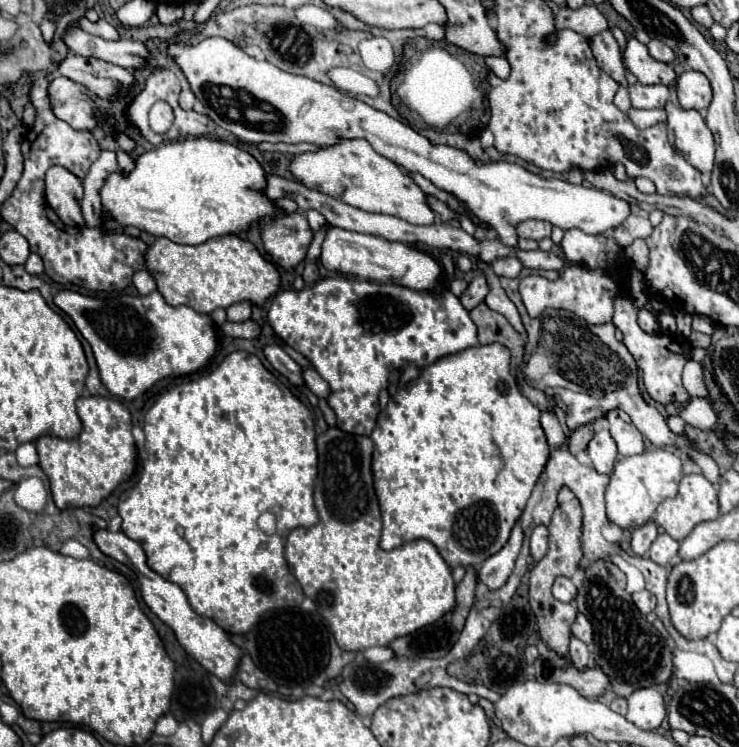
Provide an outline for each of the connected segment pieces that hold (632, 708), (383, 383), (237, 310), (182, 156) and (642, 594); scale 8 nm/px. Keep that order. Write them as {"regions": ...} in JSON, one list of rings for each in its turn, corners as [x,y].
{"regions":[[[[637,689],[627,703],[629,711],[625,717],[643,731],[655,731],[667,715],[665,701],[655,689]]],[[[327,277],[327,279],[321,279],[301,291],[281,291],[277,293],[273,299],[271,299],[271,307],[269,307],[269,323],[273,327],[273,331],[287,343],[291,345],[295,351],[299,351],[313,367],[315,371],[329,383],[331,387],[331,393],[327,397],[327,403],[329,407],[335,411],[335,417],[337,417],[337,427],[339,429],[345,429],[345,433],[357,433],[357,435],[371,435],[373,427],[375,427],[375,419],[379,415],[379,391],[383,387],[387,387],[387,379],[389,379],[389,373],[393,369],[405,369],[409,363],[415,363],[419,365],[421,369],[425,365],[431,365],[433,361],[449,355],[449,353],[459,353],[461,349],[469,349],[473,345],[477,345],[477,329],[469,317],[469,313],[463,309],[461,301],[447,289],[447,293],[443,293],[443,297],[437,297],[435,295],[429,295],[429,293],[419,293],[419,291],[413,291],[413,289],[407,289],[407,287],[401,287],[401,285],[395,285],[395,283],[373,283],[373,281],[365,281],[365,279],[347,279],[347,277]]],[[[241,301],[241,303],[235,303],[227,309],[227,321],[245,321],[251,317],[251,303],[249,301]]],[[[191,137],[165,143],[153,151],[143,153],[135,161],[131,175],[123,177],[119,171],[111,173],[101,189],[103,209],[113,213],[115,221],[123,227],[135,225],[141,231],[147,231],[155,237],[167,237],[173,243],[183,245],[203,245],[209,239],[223,235],[237,235],[249,231],[253,223],[259,223],[265,217],[277,217],[281,209],[269,197],[265,197],[267,173],[261,163],[247,151],[211,137]]],[[[639,591],[639,593],[633,593],[633,601],[637,605],[637,609],[647,615],[655,609],[655,597],[649,593],[649,591]]]]}

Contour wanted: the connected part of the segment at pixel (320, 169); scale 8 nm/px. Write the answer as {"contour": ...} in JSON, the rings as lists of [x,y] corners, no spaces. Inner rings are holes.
{"contour":[[[341,141],[333,147],[323,147],[317,153],[301,153],[291,161],[289,169],[303,185],[319,189],[321,193],[345,201],[361,211],[387,213],[401,217],[411,225],[433,225],[435,221],[435,213],[427,205],[427,195],[411,179],[411,175],[391,159],[375,153],[367,141]]]}

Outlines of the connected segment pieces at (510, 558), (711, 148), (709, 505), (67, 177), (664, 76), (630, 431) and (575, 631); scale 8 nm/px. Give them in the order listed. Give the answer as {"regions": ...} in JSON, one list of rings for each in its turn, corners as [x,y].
{"regions":[[[[517,523],[511,531],[509,541],[505,543],[505,547],[495,553],[493,557],[489,557],[479,569],[477,569],[477,581],[487,585],[487,589],[501,589],[505,585],[505,581],[509,579],[509,575],[513,573],[515,567],[515,559],[519,555],[521,549],[521,541],[523,541],[523,529]]],[[[667,101],[669,143],[701,173],[711,173],[715,159],[715,141],[699,111],[683,109],[675,101]]],[[[685,475],[679,483],[679,493],[671,499],[665,499],[657,511],[655,511],[655,523],[665,529],[667,535],[671,535],[677,541],[683,541],[691,529],[703,521],[713,521],[719,517],[719,503],[717,503],[717,491],[715,487],[703,477],[703,475]]],[[[51,167],[45,177],[47,183],[47,203],[59,215],[65,225],[85,227],[85,219],[81,217],[81,197],[83,197],[83,181],[69,173],[65,167]]],[[[629,39],[625,49],[625,65],[637,77],[641,85],[671,85],[675,81],[675,71],[671,65],[655,61],[647,47],[637,39]]],[[[607,413],[607,421],[609,421],[609,431],[615,437],[619,455],[629,457],[645,451],[643,437],[639,435],[637,429],[633,429],[633,423],[625,413]]],[[[577,613],[577,619],[575,619],[573,625],[571,625],[571,635],[577,637],[577,639],[581,639],[583,643],[591,643],[591,639],[593,639],[593,629],[591,629],[591,623],[587,621],[585,615]]]]}

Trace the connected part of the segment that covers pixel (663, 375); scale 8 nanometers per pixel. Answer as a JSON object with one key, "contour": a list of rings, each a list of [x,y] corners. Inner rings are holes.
{"contour":[[[615,297],[615,313],[613,313],[613,325],[623,331],[623,345],[629,349],[629,353],[635,357],[639,369],[641,369],[642,380],[649,397],[661,405],[669,403],[687,403],[689,393],[681,385],[681,371],[683,365],[691,359],[691,345],[685,339],[675,339],[675,335],[667,333],[645,333],[635,319],[637,307],[631,305],[625,297]]]}

